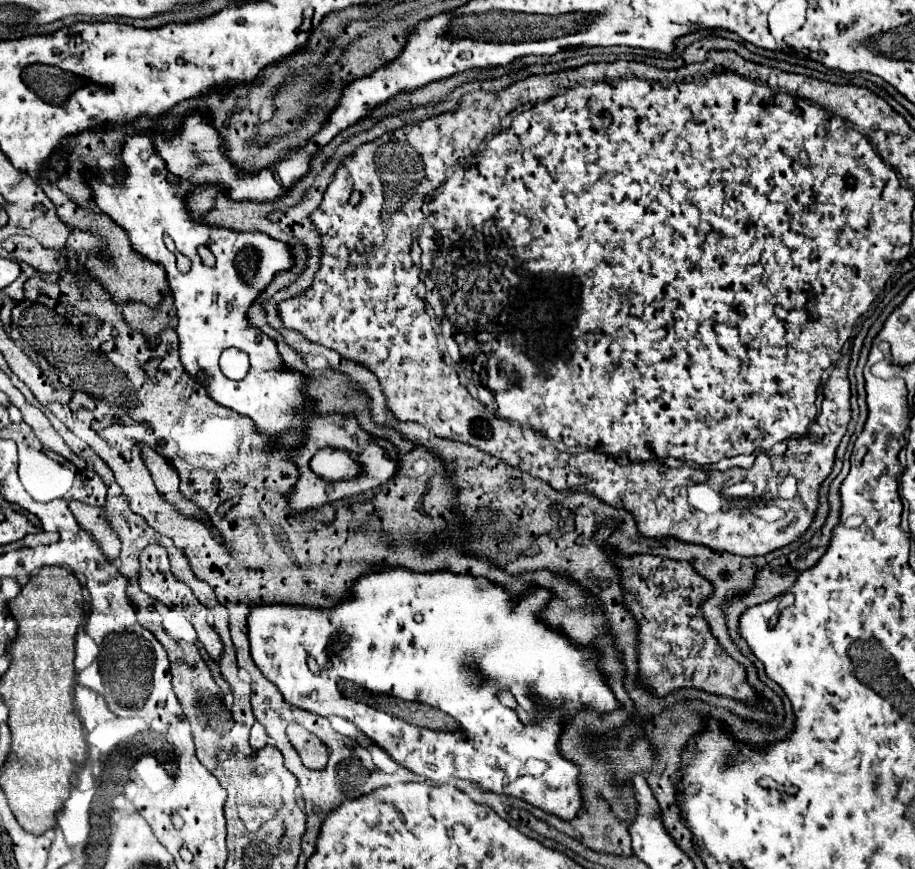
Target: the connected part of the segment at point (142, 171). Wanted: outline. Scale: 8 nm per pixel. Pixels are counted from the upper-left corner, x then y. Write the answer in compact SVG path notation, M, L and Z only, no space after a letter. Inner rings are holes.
M186 114L184 118L184 128L182 128L182 134L176 136L176 138L148 138L148 136L132 136L132 138L126 138L124 142L124 148L122 148L122 164L126 168L124 176L116 182L116 184L104 184L98 176L92 176L88 180L94 196L96 196L96 204L100 208L100 212L108 214L120 228L126 230L128 234L128 240L130 240L130 246L144 258L160 264L164 270L166 270L166 280L168 280L168 286L172 290L172 296L174 296L174 308L176 308L176 316L178 316L178 326L176 326L176 334L178 334L178 340L180 340L180 360L184 364L184 370L196 380L200 382L208 396L212 400L216 400L218 404L242 414L242 416L248 416L256 430L262 434L262 436L268 436L268 446L266 450L268 452L284 452L284 456L294 462L294 466L298 468L298 480L294 482L292 486L292 492L288 492L286 496L286 504L288 504L288 510L292 514L304 514L308 510L318 510L330 502L336 502L340 498L350 498L354 494L362 494L366 490L372 490L380 484L386 484L390 480L394 480L396 472L398 472L398 448L386 440L386 438L378 438L378 436L372 436L368 434L366 430L360 428L356 416L348 416L348 414L340 414L340 412L332 412L332 414L320 414L314 410L314 400L306 394L306 376L302 372L296 372L296 370L290 370L290 372L284 372L282 370L282 358L278 354L278 350L272 346L272 350L268 348L268 336L260 330L256 330L250 322L248 322L248 308L256 302L256 298L268 288L268 284L280 274L280 272L286 272L286 270L292 270L294 268L294 256L290 252L290 246L286 242L280 242L280 240L274 240L270 238L268 234L264 232L258 232L258 230L246 230L246 232L238 232L234 228L224 228L224 226L214 226L214 224L206 224L206 222L196 222L190 218L190 210L186 208L186 204L182 202L182 198L190 196L194 192L196 186L218 186L222 194L226 194L230 200L234 202L244 202L244 184L240 184L240 170L234 166L234 164L228 164L228 160L222 156L222 138L220 134L212 128L210 120L200 116L200 114ZM168 174L176 176L180 180L180 186L182 186L182 194L180 194L180 188L174 190L170 184L168 184ZM164 236L170 236L176 244L176 250L184 256L188 256L192 260L192 268L190 272L182 274L178 268L176 268L176 262L174 262L174 254L166 248L164 244ZM198 246L206 246L210 248L210 252L214 254L216 258L216 264L214 266L206 266L200 256L198 256ZM230 346L236 346L236 348L242 348L244 352L250 354L250 370L246 374L244 380L230 380L226 378L222 372L220 372L220 366L218 366L218 358L222 354L224 348L230 348ZM198 372L204 372L204 376L200 378ZM296 426L302 426L302 442L298 446L288 446L288 448L280 448L280 440L284 438L284 434ZM324 446L340 446L340 448L346 448L350 452L356 452L356 458L360 458L360 462L364 462L366 466L366 472L364 472L364 478L358 478L358 480L350 480L350 482L338 482L338 484L332 484L332 490L334 494L330 494L330 484L326 484L324 480L320 478L312 478L312 470L308 470L308 460L312 456L312 452L316 452L318 448L324 448Z

